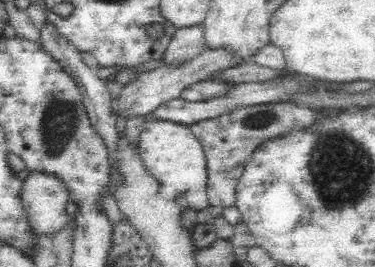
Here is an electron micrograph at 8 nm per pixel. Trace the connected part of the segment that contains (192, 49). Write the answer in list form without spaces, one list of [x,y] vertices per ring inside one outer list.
[[[200,26],[176,30],[161,57],[163,67],[179,67],[194,60],[205,49]]]

